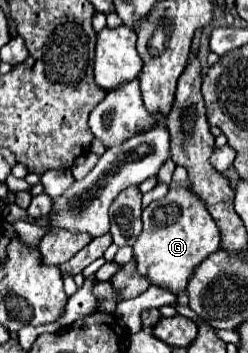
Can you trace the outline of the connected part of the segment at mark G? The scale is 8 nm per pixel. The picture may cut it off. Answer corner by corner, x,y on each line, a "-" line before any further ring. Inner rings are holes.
172,187
164,199
152,201
142,211
144,231
134,243
134,257
138,261
138,273
148,277
154,285
170,289
174,293
184,291
192,269
206,259
208,253
220,247
220,231
206,211
202,199
188,187

